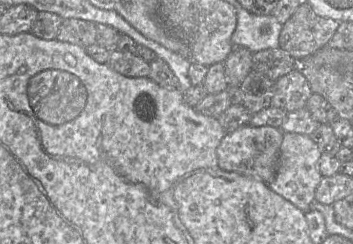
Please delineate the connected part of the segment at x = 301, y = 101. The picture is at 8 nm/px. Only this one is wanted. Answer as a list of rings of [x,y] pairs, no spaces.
[[[297,68],[276,81],[271,106],[286,112],[296,111],[306,107],[311,95],[307,79]]]

